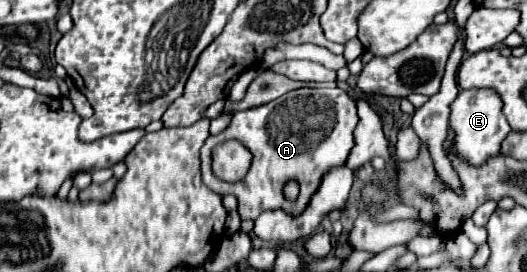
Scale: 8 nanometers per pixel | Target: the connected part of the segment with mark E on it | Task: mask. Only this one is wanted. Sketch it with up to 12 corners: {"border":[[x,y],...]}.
{"border":[[493,90],[451,104],[451,152],[473,166],[511,132]]}

